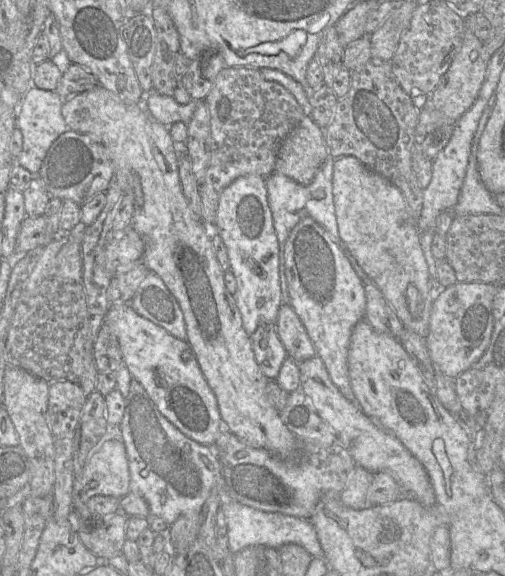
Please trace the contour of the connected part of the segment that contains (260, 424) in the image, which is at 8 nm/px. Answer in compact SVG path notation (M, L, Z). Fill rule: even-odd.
M100 84L65 99L61 114L68 129L91 136L106 149L113 165L112 183L116 183L123 194L133 196L134 212L131 227L141 236L145 244L141 262L150 272L163 280L177 300L184 315L186 340L195 354L208 385L215 394L225 428L248 446L264 448L284 460L297 462L300 455L300 440L285 426L281 420L280 411L272 405L266 395L265 388L269 379L256 363L250 337L243 328L234 296L225 287L224 271L213 250L211 236L216 233L216 230L195 217L189 208L181 188L178 156L168 127L154 120L142 101L134 105L125 105ZM83 109L88 111L88 118L85 120L79 116Z

